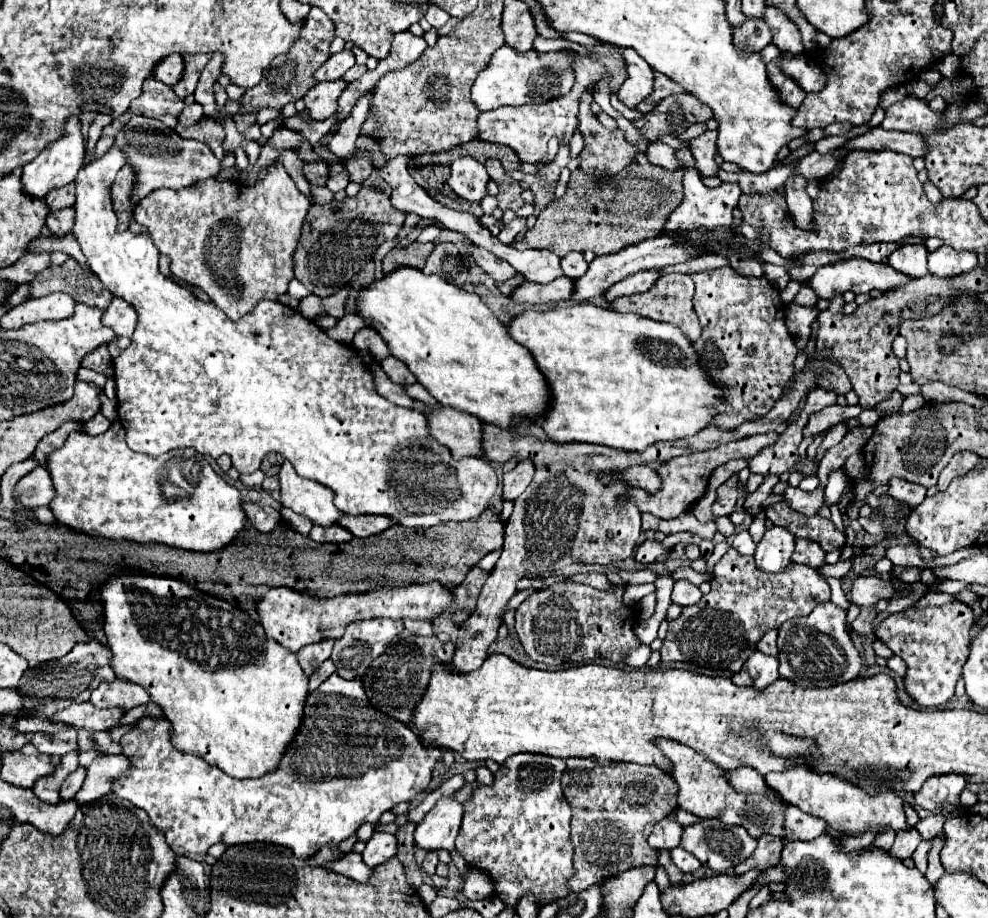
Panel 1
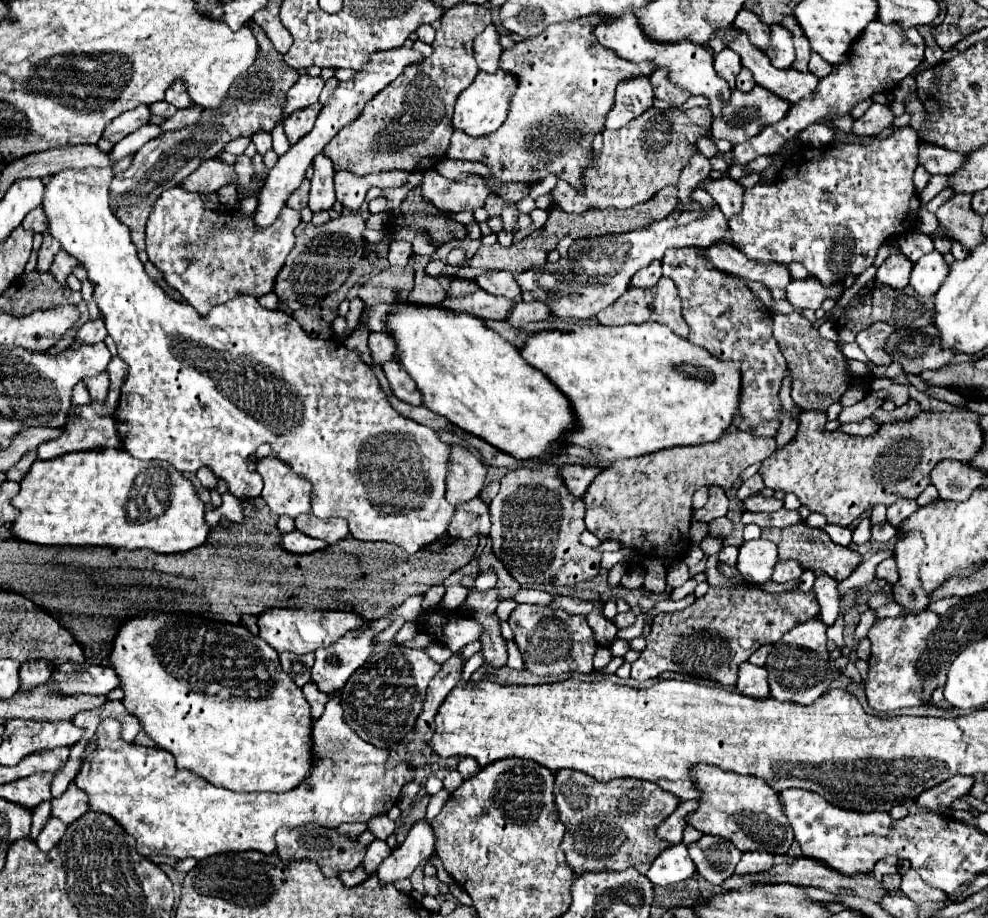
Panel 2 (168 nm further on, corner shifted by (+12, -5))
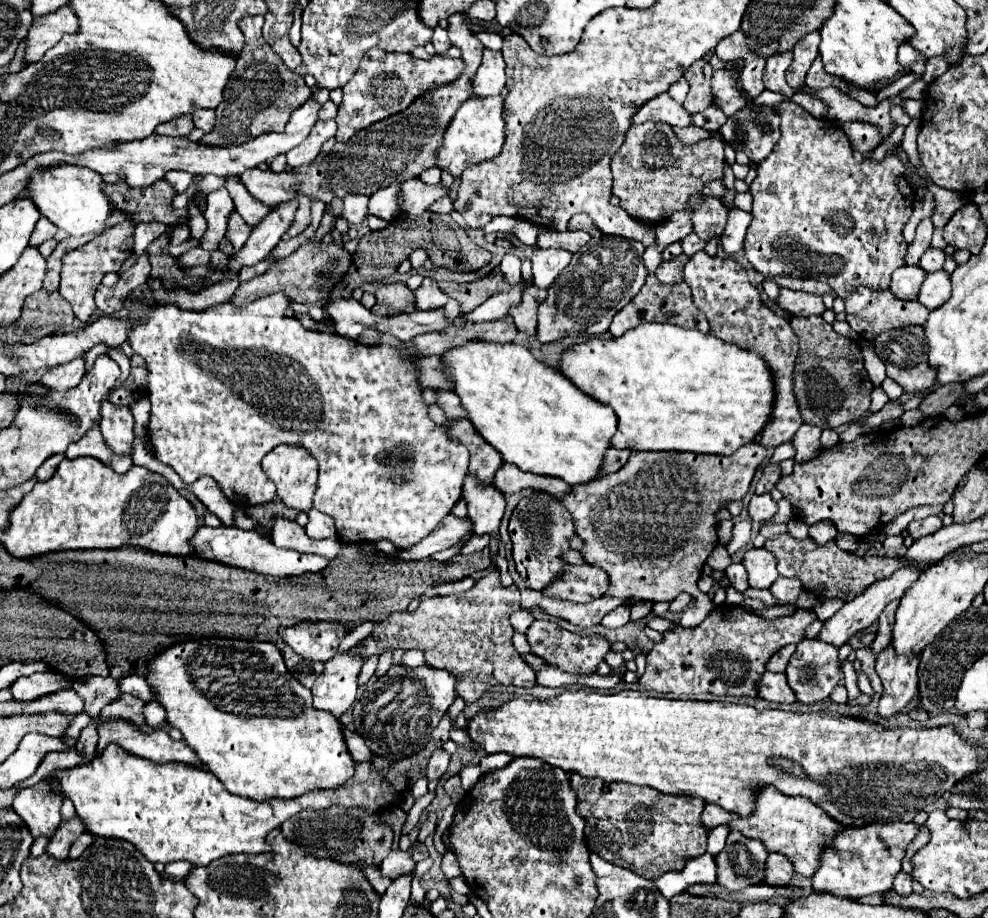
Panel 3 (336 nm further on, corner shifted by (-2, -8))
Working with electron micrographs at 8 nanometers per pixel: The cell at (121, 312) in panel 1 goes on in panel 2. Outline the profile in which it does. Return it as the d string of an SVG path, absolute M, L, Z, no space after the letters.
M98 318L96 322L86 322L84 326L80 326L80 330L74 334L74 342L70 342L68 344L68 348L78 348L78 346L82 346L82 344L98 344L98 342L102 342L104 338L108 336L108 332L106 332L106 326L104 326L104 322Z

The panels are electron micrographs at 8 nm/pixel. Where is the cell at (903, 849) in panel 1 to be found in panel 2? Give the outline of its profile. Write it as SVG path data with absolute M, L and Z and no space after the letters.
M884 858L874 866L874 878L880 882L882 876L898 874L898 858Z

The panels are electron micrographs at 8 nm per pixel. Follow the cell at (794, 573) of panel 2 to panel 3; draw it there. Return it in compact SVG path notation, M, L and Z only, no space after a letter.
M778 577L772 585L772 595L778 599L778 603L794 603L798 593L802 591L802 583L798 577Z

